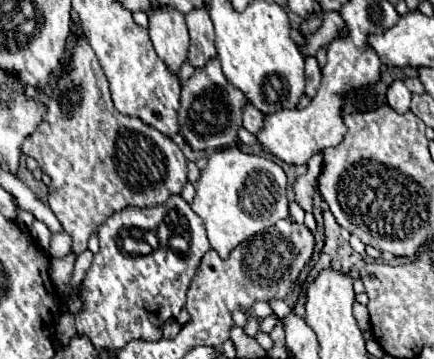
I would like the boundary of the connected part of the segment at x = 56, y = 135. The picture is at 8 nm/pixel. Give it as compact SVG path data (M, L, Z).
M76 16L72 24L76 42L70 48L68 64L64 66L62 76L50 92L46 104L48 112L42 124L38 124L38 128L24 140L22 154L34 158L40 164L42 172L50 176L54 190L50 190L48 194L48 206L60 220L64 232L72 238L74 252L84 252L88 250L90 234L98 232L98 226L114 212L126 206L158 206L164 204L168 196L180 194L186 184L186 158L168 136L162 136L162 132L158 132L156 128L142 124L142 120L138 120L136 116L122 116L114 108L110 84L106 80L106 74L102 72L94 50L90 48L90 42L84 36L84 28Z

